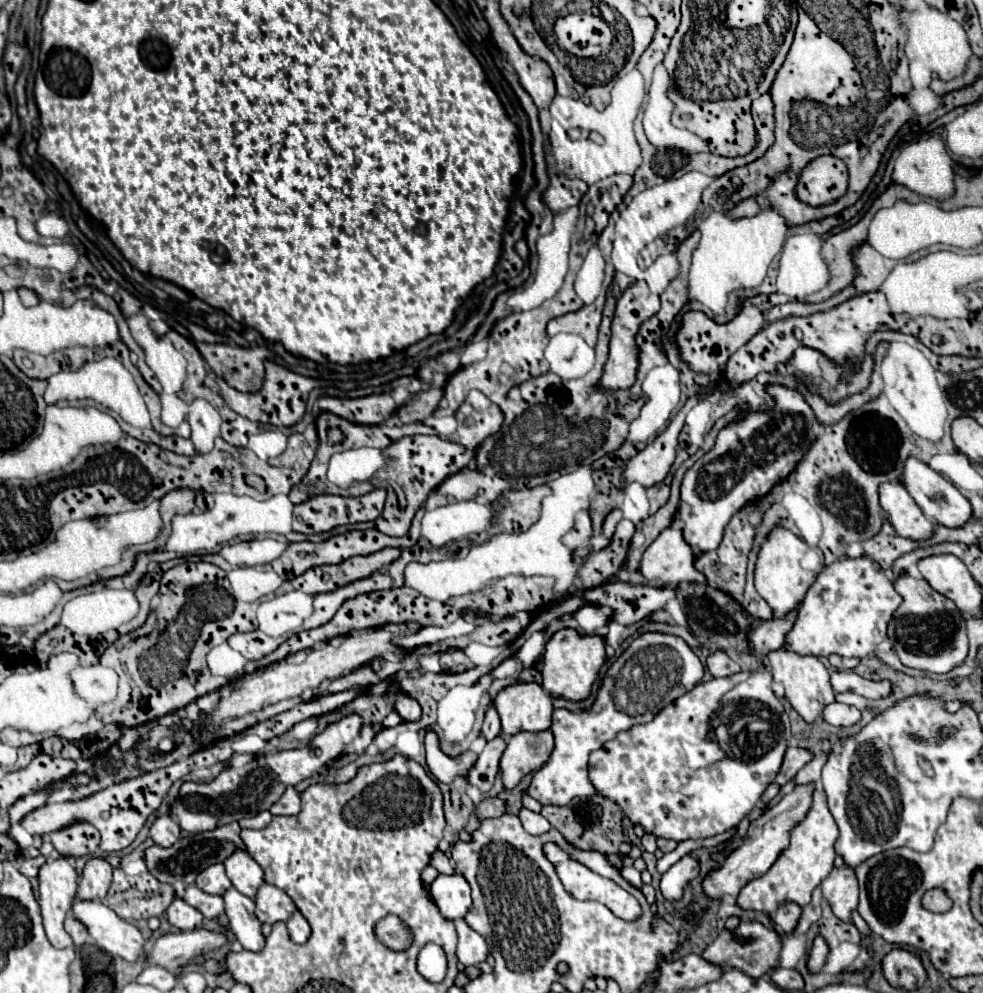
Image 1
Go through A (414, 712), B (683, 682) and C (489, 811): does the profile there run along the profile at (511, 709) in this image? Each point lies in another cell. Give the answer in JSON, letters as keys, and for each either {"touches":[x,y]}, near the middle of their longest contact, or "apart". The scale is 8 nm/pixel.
{"A":"apart","B":{"touches":[550,718]},"C":"apart"}

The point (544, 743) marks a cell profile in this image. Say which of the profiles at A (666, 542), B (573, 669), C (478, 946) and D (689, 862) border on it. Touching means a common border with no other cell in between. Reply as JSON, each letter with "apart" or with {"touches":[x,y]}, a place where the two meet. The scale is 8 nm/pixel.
{"A":"apart","B":"apart","C":"apart","D":"apart"}

